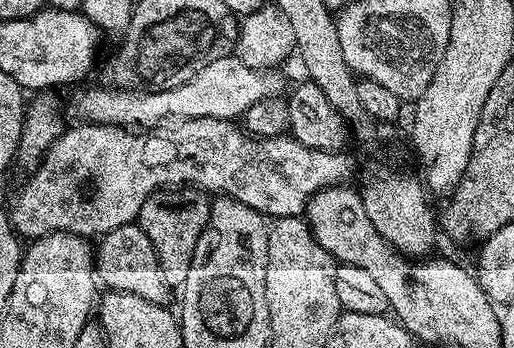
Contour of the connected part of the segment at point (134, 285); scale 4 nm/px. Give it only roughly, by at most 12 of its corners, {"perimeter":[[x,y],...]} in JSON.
{"perimeter":[[136,224],[100,235],[102,287],[160,306],[170,301],[147,232]]}

